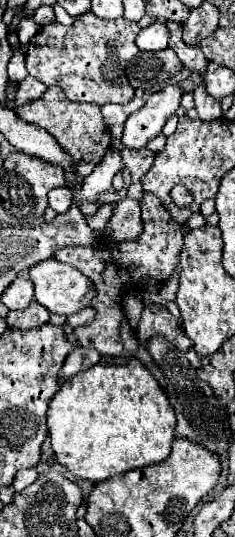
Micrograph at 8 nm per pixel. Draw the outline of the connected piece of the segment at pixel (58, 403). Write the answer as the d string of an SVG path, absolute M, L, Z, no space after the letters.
M126 358L120 366L110 366L100 360L96 366L68 378L50 398L46 418L56 460L76 478L86 478L94 484L166 460L170 456L176 430L176 414L168 396L138 358Z

